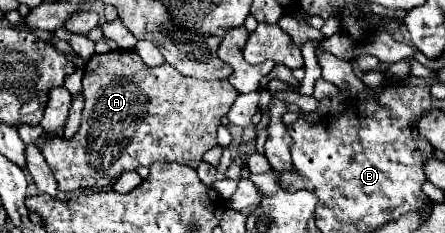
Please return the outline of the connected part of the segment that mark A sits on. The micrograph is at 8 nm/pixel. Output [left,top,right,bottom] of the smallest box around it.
[41,49,239,191]

